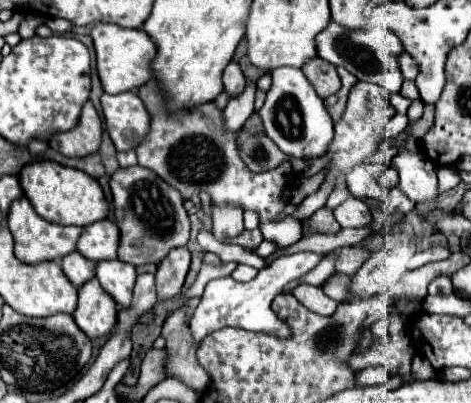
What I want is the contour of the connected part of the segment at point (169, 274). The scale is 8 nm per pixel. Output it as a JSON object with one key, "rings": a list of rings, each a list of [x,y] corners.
{"rings":[[[186,247],[170,249],[170,253],[162,259],[156,271],[158,299],[170,299],[182,289],[188,267],[190,267],[190,251]]]}

